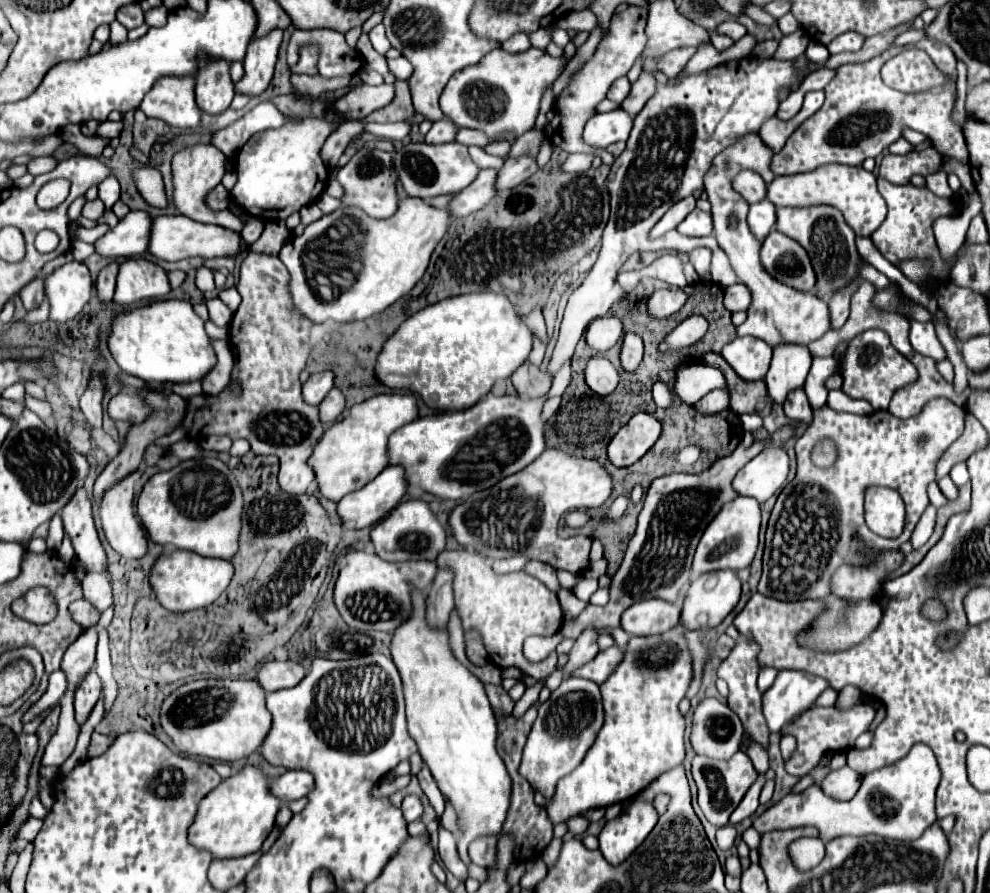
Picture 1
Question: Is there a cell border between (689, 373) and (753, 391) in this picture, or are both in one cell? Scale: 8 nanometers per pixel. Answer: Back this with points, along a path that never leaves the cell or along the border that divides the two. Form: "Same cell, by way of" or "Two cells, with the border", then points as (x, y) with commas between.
Two cells, with the border (701, 362), (708, 366), (720, 368), (723, 372), (731, 390), (728, 398)

